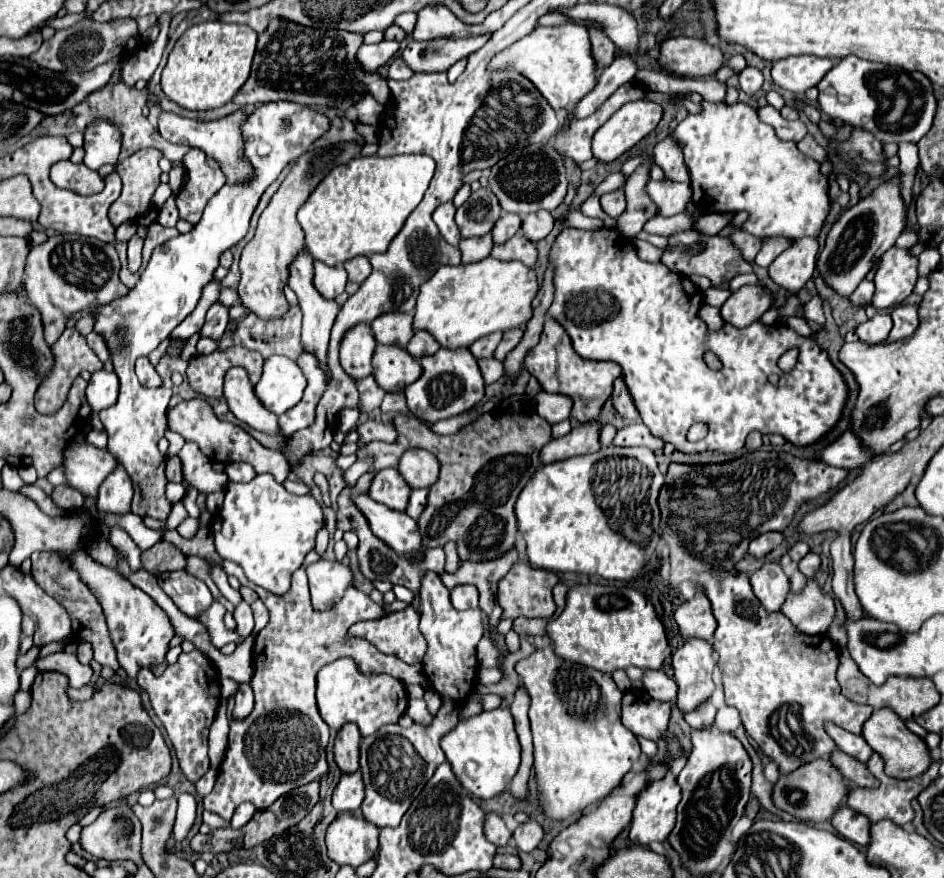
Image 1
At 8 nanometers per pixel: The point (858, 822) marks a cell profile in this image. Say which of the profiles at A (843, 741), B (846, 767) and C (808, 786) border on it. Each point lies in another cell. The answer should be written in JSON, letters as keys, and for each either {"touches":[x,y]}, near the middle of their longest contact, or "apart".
{"A":"apart","B":"apart","C":{"touches":[836,810]}}

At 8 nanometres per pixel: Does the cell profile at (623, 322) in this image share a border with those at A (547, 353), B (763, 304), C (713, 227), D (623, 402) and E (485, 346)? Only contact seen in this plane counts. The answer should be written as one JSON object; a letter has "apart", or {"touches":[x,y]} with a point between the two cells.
{"A":{"touches":[575,349]},"B":{"touches":[741,327]},"C":"apart","D":{"touches":[630,396]},"E":"apart"}

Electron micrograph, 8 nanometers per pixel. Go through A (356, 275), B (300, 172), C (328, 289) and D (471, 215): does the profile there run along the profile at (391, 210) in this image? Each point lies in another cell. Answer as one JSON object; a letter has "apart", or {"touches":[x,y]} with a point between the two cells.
{"A":{"touches":[356,257]},"B":{"touches":[311,192]},"C":{"touches":[326,264]},"D":"apart"}

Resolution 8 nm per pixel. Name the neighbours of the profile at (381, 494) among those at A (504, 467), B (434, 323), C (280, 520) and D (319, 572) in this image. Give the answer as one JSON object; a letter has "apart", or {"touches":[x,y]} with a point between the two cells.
{"A":{"touches":[386,467]},"B":"apart","C":"apart","D":"apart"}

